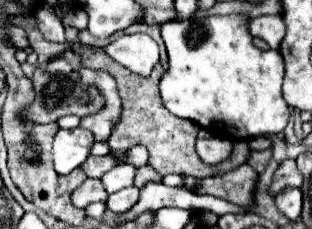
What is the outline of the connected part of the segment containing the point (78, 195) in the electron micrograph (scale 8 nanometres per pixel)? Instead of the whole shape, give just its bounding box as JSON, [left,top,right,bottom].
[72,178,108,208]

